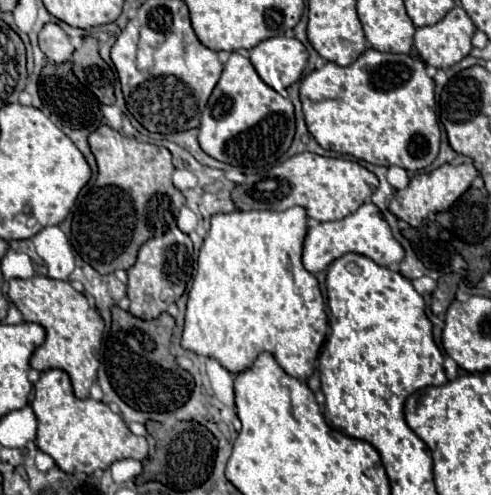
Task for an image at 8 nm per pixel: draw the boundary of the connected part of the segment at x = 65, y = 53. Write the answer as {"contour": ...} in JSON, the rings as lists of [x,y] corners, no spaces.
{"contour":[[[47,23],[41,29],[39,47],[49,57],[49,61],[55,61],[55,63],[65,63],[73,55],[73,47],[69,43],[69,37],[57,23]]]}

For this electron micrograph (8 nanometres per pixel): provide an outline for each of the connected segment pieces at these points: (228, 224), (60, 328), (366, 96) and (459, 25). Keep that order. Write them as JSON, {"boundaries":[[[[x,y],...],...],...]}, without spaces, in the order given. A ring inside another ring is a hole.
{"boundaries":[[[[303,207],[213,215],[189,291],[181,347],[219,361],[229,373],[243,373],[267,351],[287,375],[309,379],[329,325],[319,283],[301,263],[305,233]]],[[[31,277],[31,279],[11,279],[9,281],[9,299],[21,311],[23,321],[39,323],[45,331],[45,343],[35,349],[31,357],[31,367],[37,371],[61,369],[71,377],[73,393],[77,399],[89,397],[89,387],[97,379],[99,367],[99,345],[103,335],[103,319],[97,309],[89,307],[89,301],[83,293],[77,293],[71,283],[55,281],[49,277]]],[[[367,49],[347,67],[325,63],[323,69],[311,71],[301,83],[301,103],[307,129],[323,149],[351,155],[357,161],[367,161],[371,165],[397,165],[405,171],[421,171],[435,161],[439,151],[439,125],[435,117],[433,89],[435,83],[427,77],[423,61],[415,61],[411,55],[393,55]]],[[[455,5],[439,23],[417,29],[415,49],[427,65],[447,69],[469,55],[473,33],[473,21],[463,7]]]]}

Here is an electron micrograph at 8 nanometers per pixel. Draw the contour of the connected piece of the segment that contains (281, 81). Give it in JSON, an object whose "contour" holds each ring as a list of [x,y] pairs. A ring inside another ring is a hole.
{"contour":[[[271,37],[249,49],[249,61],[267,85],[287,97],[287,87],[303,73],[307,49],[297,39]]]}

